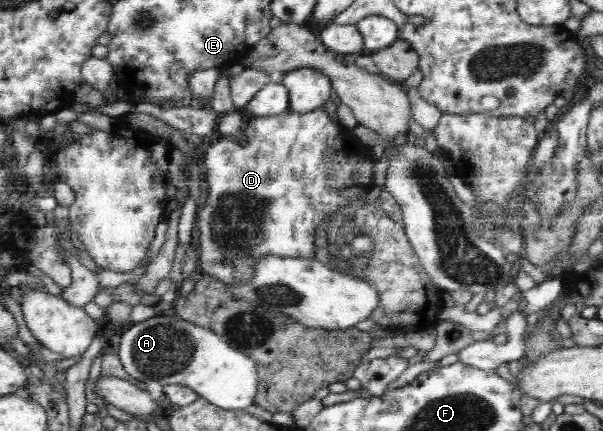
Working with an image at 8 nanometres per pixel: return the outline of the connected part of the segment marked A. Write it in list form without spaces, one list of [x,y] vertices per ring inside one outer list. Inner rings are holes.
[[[160,314],[160,317],[126,325],[115,343],[124,369],[133,379],[143,382],[154,379],[162,385],[189,387],[199,397],[225,410],[244,410],[255,403],[257,364],[232,349],[225,337],[209,328]]]

